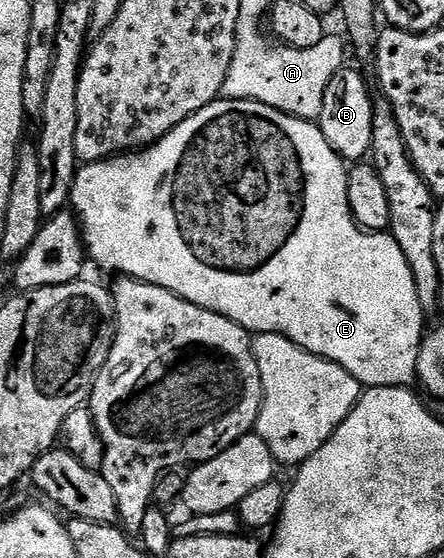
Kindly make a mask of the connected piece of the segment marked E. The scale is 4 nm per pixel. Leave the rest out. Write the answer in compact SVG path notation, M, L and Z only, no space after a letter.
M220 99L189 115L189 119L173 127L173 131L142 151L131 151L106 161L84 164L76 172L69 205L83 234L86 256L90 260L92 257L101 268L112 269L115 275L135 277L139 281L148 281L150 285L165 287L189 303L205 307L237 323L252 335L280 333L305 351L337 363L349 371L349 375L353 375L360 386L367 389L411 387L419 376L417 359L425 336L425 314L419 302L419 292L413 283L413 271L409 271L409 263L405 255L401 255L401 247L397 247L390 232L364 231L355 222L349 207L348 172L343 158L333 151L316 122L303 121L300 117L282 113L265 103Z

